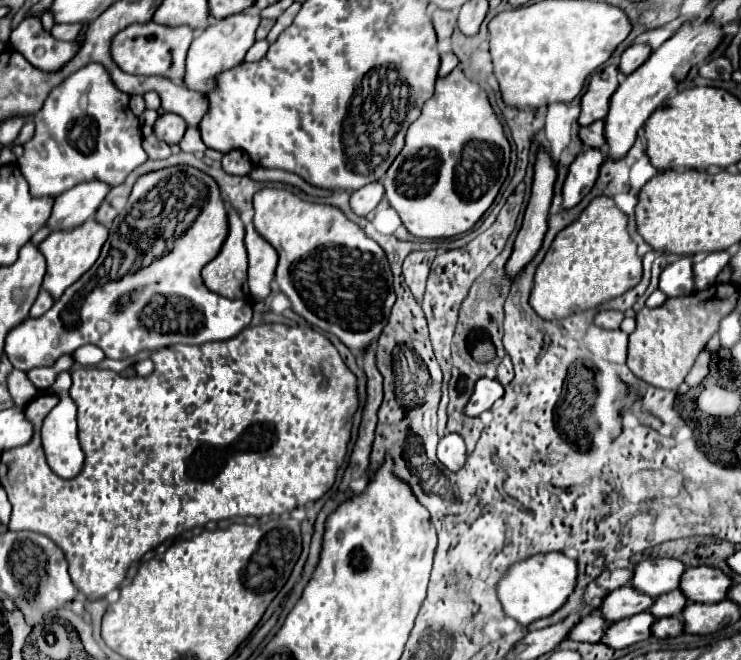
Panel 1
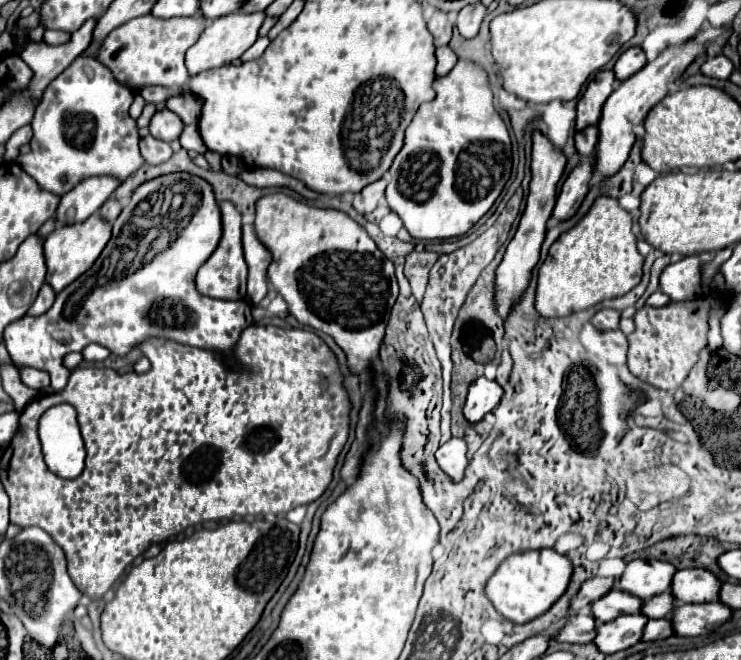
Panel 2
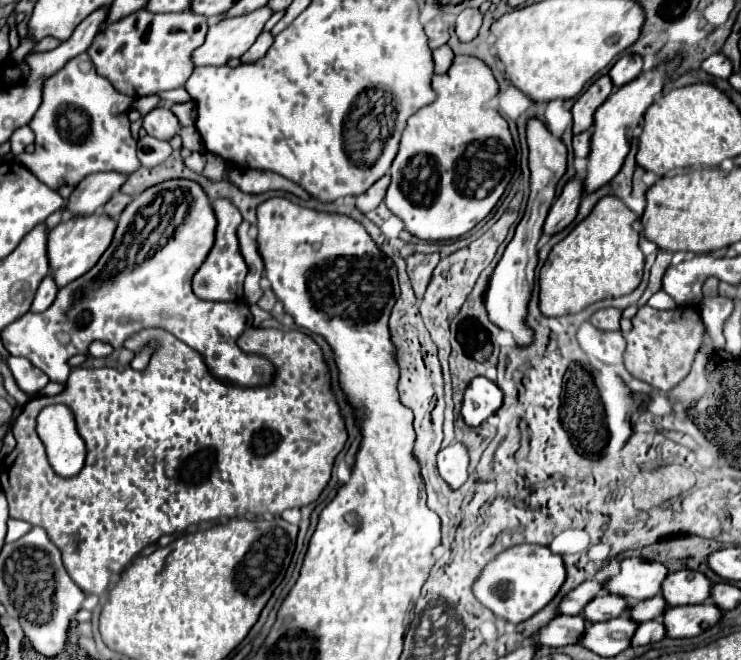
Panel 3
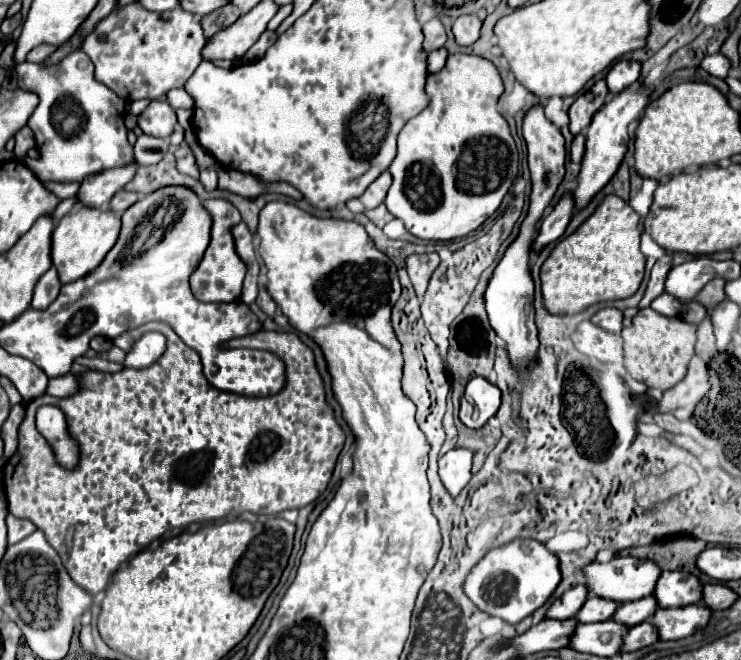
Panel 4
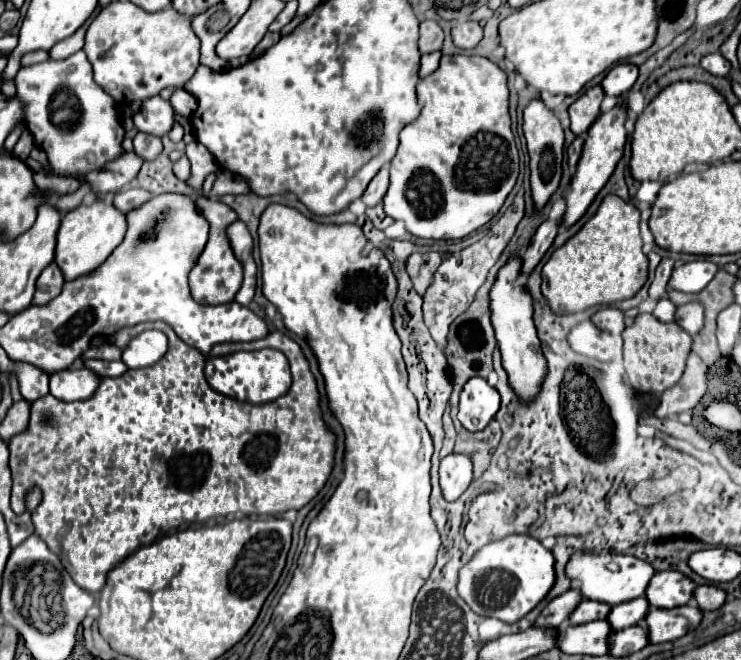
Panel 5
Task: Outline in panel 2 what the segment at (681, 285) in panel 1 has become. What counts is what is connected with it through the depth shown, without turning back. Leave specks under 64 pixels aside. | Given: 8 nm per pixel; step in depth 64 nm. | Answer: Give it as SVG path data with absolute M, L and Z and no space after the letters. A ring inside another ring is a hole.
M684 256L682 260L670 264L660 276L660 290L670 296L670 300L692 300L700 294L700 266L698 256Z

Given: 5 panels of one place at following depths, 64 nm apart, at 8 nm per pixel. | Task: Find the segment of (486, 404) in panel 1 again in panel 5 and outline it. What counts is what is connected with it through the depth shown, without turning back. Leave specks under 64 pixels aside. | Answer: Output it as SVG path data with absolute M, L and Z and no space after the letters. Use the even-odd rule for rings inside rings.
M474 376L460 394L458 420L470 432L484 430L500 408L500 394L484 378Z

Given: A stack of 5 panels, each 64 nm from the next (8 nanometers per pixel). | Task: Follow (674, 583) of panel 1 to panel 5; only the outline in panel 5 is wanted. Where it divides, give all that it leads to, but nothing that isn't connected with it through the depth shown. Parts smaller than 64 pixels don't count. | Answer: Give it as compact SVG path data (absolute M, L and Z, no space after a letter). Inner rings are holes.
M574 554L572 560L568 562L566 574L568 578L572 578L574 586L580 588L584 598L606 602L608 606L616 606L620 602L628 602L628 600L644 596L656 570L652 568L650 562L630 554L606 554L606 556Z

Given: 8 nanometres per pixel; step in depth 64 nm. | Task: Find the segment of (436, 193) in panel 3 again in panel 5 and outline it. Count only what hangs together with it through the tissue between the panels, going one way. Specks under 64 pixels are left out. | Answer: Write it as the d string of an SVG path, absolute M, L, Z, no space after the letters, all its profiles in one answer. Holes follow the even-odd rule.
M454 54L454 56L442 56L440 60L440 68L436 72L432 72L430 76L420 80L418 86L418 98L422 102L422 112L420 116L410 122L408 126L404 126L404 130L400 132L400 146L398 146L398 154L394 156L394 160L390 162L390 188L384 196L384 212L388 216L392 216L394 220L402 220L406 224L406 230L418 238L428 238L428 240L458 240L468 236L470 232L478 230L480 226L484 226L504 204L506 196L510 194L510 190L516 184L518 178L518 150L516 150L516 142L510 130L510 116L508 116L508 86L506 86L506 74L488 58L482 56L472 56L472 54Z

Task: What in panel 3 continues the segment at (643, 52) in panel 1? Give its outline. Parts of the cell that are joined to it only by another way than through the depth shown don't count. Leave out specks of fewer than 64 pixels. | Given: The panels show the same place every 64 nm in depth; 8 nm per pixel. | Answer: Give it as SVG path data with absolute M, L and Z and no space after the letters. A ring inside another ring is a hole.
M626 54L612 66L612 70L608 74L616 86L622 86L622 84L634 80L640 72L642 72L642 56L640 54Z

